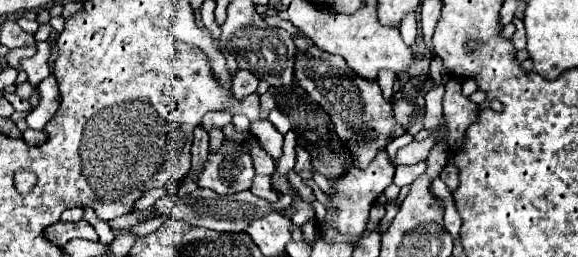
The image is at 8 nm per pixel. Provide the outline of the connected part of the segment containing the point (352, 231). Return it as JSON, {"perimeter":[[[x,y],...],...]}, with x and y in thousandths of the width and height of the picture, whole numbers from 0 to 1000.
{"perimeter":[[[659,584],[652,599],[652,615],[631,654],[631,661],[621,661],[614,638],[600,661],[597,685],[590,685],[587,700],[573,708],[583,739],[580,755],[580,794],[587,809],[583,833],[566,833],[566,872],[569,879],[580,879],[593,918],[597,934],[614,934],[628,895],[631,895],[631,872],[635,872],[635,848],[638,848],[638,809],[642,794],[652,778],[652,763],[663,755],[663,739],[680,716],[680,677],[683,677],[683,646],[673,630],[670,615],[670,591]]]}

